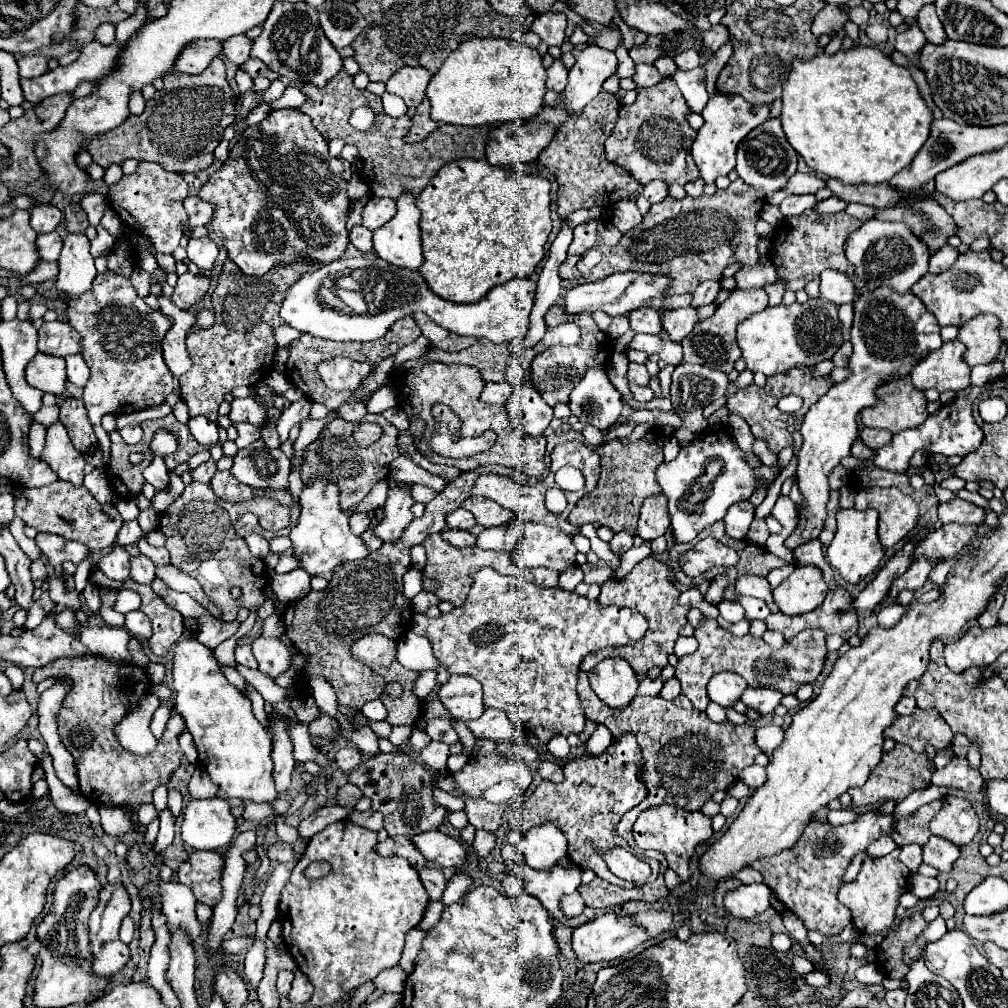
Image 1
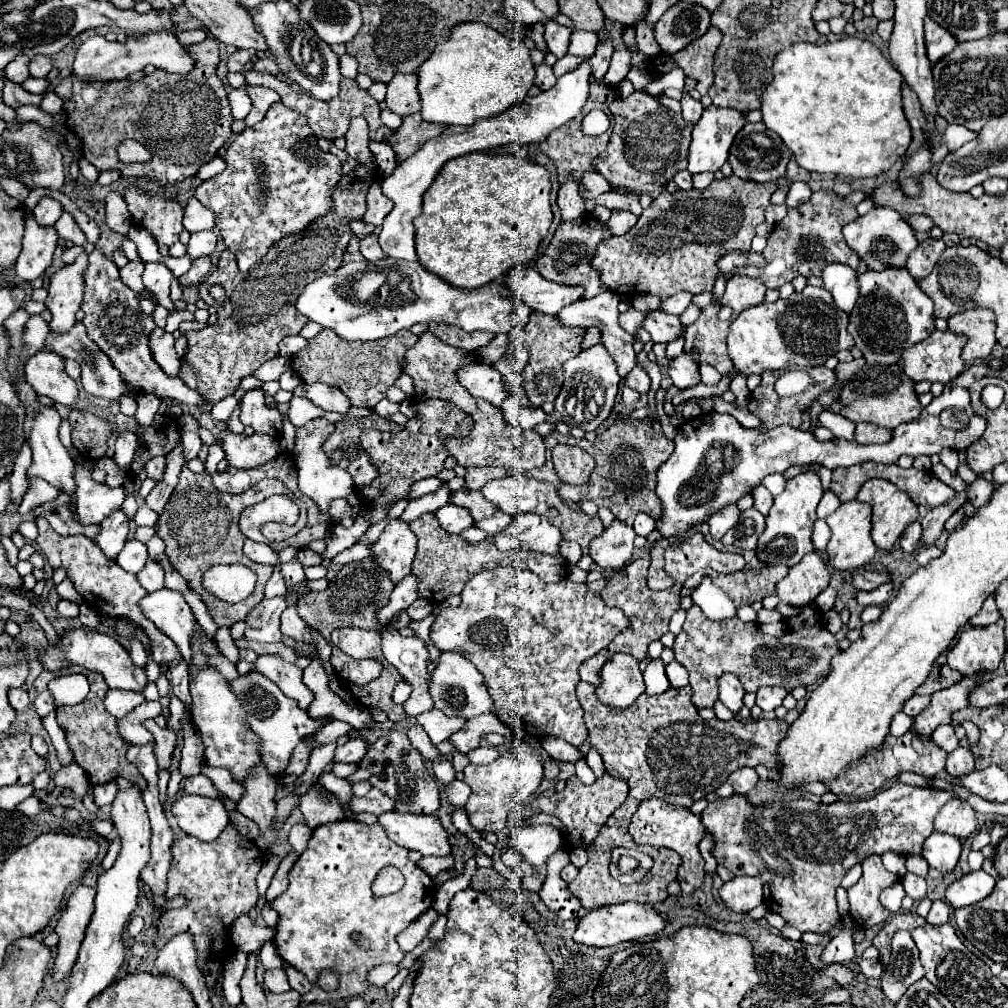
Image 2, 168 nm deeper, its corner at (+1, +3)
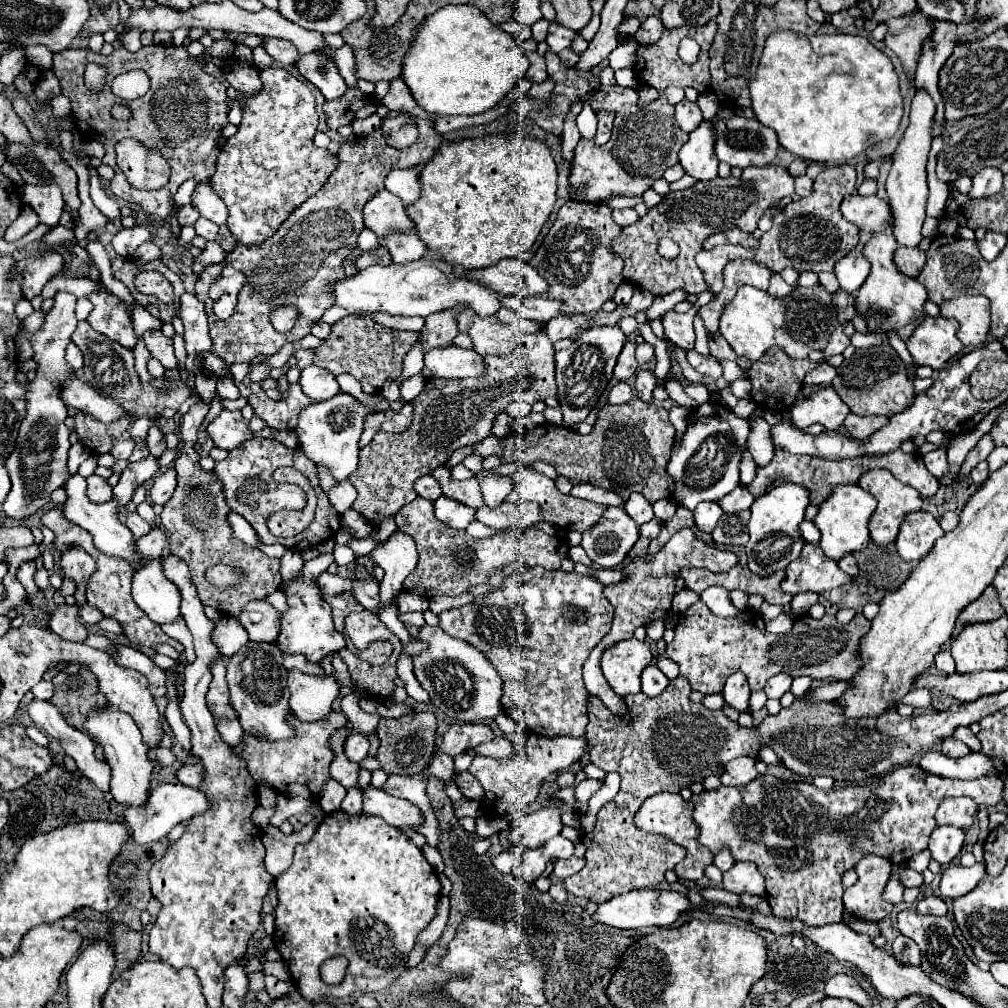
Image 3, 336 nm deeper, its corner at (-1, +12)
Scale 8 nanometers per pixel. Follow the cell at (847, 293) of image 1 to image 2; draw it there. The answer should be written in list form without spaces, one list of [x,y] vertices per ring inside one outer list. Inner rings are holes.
[[[831,263],[823,269],[821,279],[823,279],[823,287],[833,295],[835,305],[845,313],[851,313],[859,295],[857,273],[849,269],[849,265]]]

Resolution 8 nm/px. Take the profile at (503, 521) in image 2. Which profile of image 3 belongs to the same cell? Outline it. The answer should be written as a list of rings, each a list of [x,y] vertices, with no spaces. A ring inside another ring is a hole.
[[[491,474],[491,476],[479,478],[479,484],[481,484],[481,492],[483,492],[483,498],[485,498],[485,504],[495,508],[513,490],[513,476]]]

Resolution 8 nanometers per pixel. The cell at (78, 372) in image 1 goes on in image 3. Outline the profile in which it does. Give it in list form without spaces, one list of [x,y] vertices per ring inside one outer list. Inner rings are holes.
[[[69,342],[69,346],[67,346],[67,362],[69,362],[75,370],[79,370],[79,368],[83,366],[83,354],[81,354],[81,350],[79,350],[73,342]]]

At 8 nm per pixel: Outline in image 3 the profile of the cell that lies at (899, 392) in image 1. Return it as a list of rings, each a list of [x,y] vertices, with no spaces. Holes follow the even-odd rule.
[[[889,344],[857,348],[855,354],[845,358],[837,368],[837,376],[831,384],[853,414],[879,414],[889,418],[911,406],[911,400],[915,398],[913,382],[907,378],[905,364]]]

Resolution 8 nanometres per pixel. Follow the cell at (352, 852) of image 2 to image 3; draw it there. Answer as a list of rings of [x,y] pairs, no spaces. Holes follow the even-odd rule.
[[[341,810],[327,814],[311,842],[295,848],[293,864],[277,876],[275,886],[277,908],[273,942],[293,976],[297,990],[309,1002],[317,996],[347,998],[353,994],[373,994],[391,986],[407,970],[407,956],[413,950],[419,932],[435,918],[441,896],[435,870],[401,830],[375,816],[349,816]],[[333,956],[345,956],[349,966],[343,982],[329,986],[321,980],[319,968]]]

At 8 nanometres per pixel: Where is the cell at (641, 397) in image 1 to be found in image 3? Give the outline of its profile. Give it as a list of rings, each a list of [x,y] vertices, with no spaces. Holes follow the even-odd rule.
[[[619,382],[619,384],[615,384],[615,386],[611,388],[611,392],[609,392],[609,396],[607,396],[607,404],[611,404],[611,406],[625,404],[627,400],[631,400],[631,396],[633,396],[633,390],[631,390],[625,382]]]

